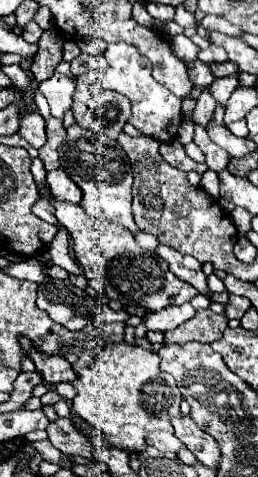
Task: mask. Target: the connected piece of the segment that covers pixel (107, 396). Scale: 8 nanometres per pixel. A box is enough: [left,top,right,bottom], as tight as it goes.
[73,342,181,452]

